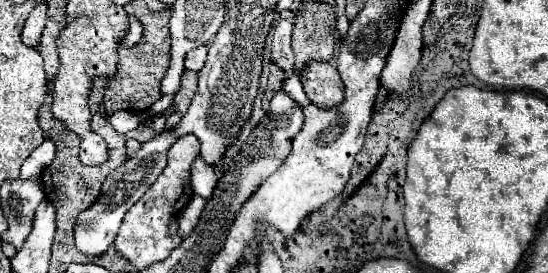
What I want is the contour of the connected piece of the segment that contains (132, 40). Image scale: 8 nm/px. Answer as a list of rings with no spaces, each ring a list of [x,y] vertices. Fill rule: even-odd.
[[[129,19],[129,33],[121,39],[121,45],[131,47],[131,45],[135,45],[135,43],[141,39],[141,35],[143,35],[143,31],[141,31],[141,23],[139,23],[137,19]]]

